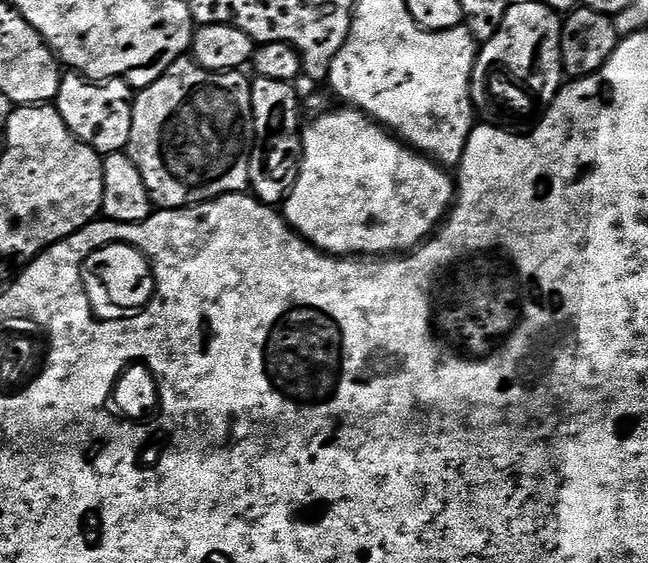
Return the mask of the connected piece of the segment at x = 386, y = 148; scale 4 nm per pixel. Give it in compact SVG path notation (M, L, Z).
M340 106L340 109L329 110L319 113L312 121L307 121L303 129L304 137L304 159L300 161L300 173L298 182L292 187L292 192L287 200L282 204L282 215L288 221L288 225L297 232L300 237L309 244L313 244L322 252L327 252L329 256L339 256L341 258L352 258L357 254L379 254L381 257L388 258L393 254L408 254L420 247L425 240L431 237L432 233L444 223L456 195L456 184L448 177L449 169L436 163L435 160L418 152L414 148L408 147L382 124L376 123L371 116L360 111L359 108L351 106Z

